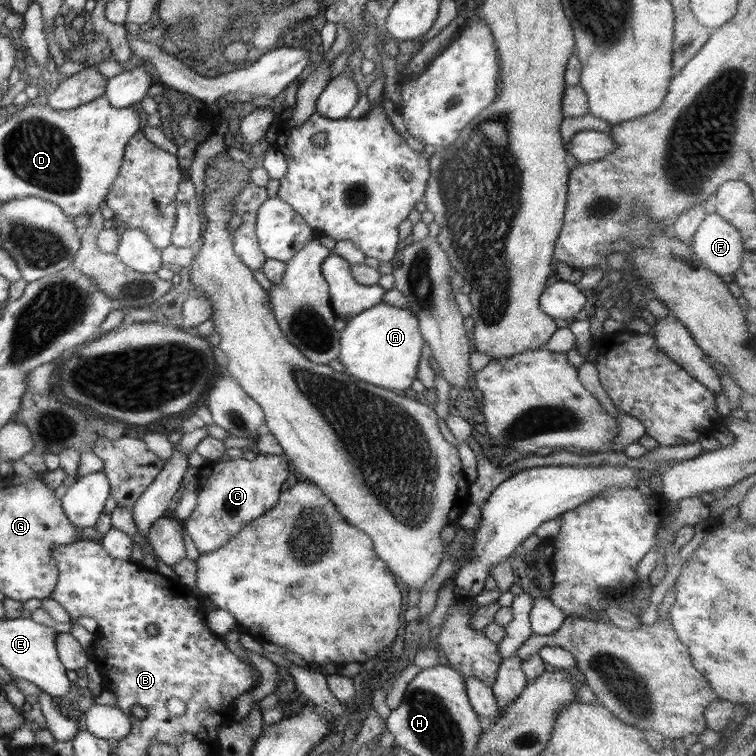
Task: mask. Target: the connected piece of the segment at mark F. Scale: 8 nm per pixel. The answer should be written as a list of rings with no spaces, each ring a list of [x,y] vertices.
[[[707,213],[691,237],[690,248],[713,274],[731,278],[742,265],[743,240],[739,231],[717,213]]]

